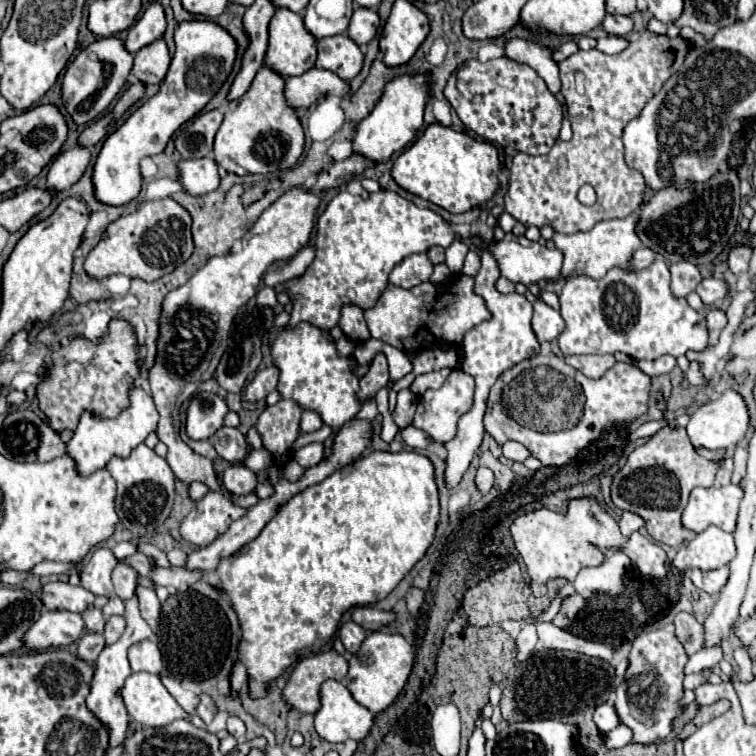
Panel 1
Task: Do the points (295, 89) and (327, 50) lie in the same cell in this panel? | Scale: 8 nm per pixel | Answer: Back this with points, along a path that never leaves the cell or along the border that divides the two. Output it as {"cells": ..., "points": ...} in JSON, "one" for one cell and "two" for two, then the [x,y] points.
{"cells":"two","points":[[315,67],[325,68],[326,70],[335,72],[338,76],[340,76],[342,80],[349,81]]}

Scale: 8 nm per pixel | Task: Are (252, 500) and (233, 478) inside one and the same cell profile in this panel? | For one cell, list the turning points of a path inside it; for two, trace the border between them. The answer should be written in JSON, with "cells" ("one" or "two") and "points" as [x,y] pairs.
{"cells":"two","points":[[221,479],[223,485],[230,492],[233,492],[235,495],[244,495],[254,491]]}

